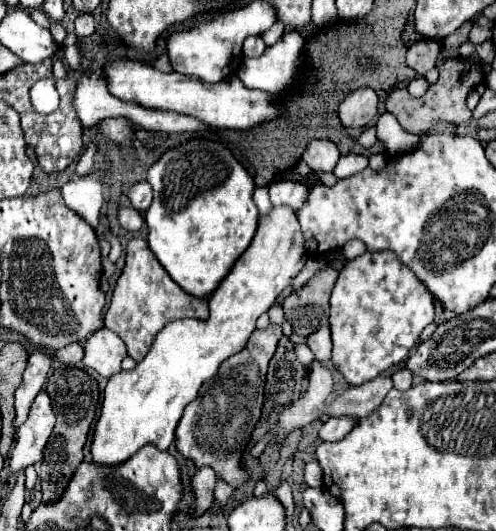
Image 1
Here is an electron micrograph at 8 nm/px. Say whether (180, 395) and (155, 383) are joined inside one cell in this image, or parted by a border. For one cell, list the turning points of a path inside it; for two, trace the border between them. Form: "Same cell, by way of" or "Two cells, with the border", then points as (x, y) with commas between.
Same cell, by way of (181, 392)

